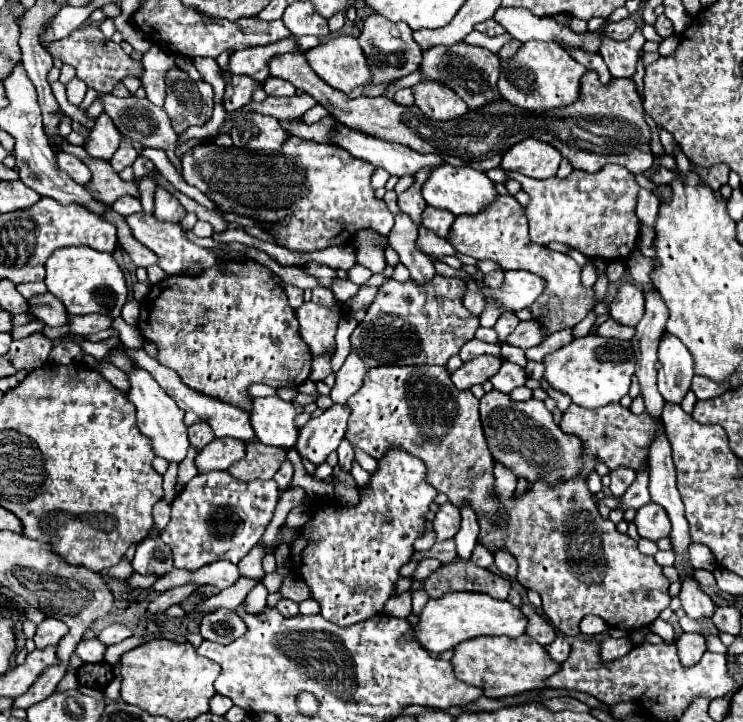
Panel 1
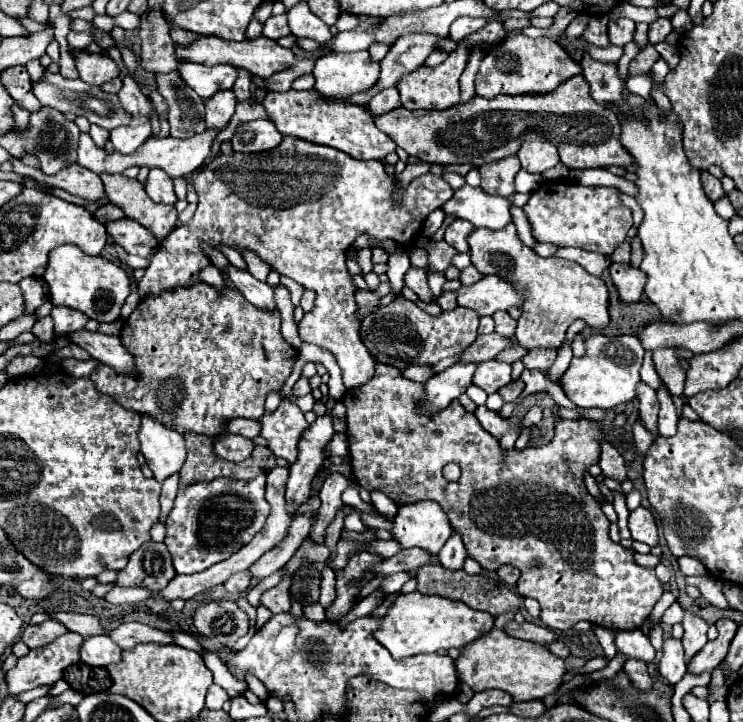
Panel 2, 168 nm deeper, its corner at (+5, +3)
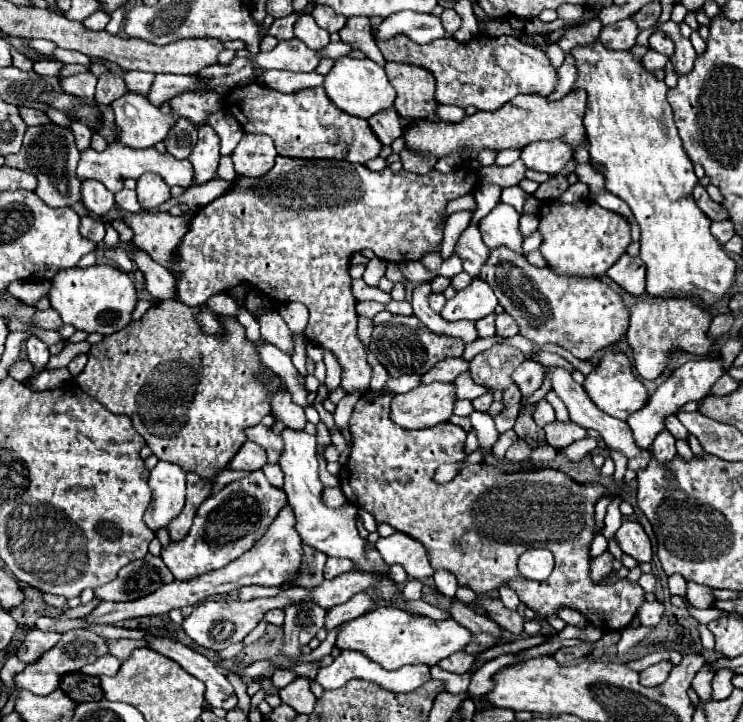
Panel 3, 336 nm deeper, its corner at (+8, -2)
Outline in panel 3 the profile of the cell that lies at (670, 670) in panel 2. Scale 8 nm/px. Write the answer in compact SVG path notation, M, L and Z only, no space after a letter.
M660 662L660 664L648 666L646 670L640 672L640 682L642 682L642 686L660 686L668 678L670 670L672 670L670 662Z

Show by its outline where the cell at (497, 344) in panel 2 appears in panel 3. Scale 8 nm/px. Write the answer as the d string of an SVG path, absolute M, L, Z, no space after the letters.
M446 358L442 362L438 362L438 366L434 366L432 370L428 370L422 376L422 384L430 384L430 382L452 382L458 374L468 370L468 362L462 358Z

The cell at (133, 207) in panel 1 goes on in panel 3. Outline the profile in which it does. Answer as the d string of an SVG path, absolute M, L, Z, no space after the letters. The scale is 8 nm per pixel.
M84 216L84 218L80 220L80 234L82 234L84 238L92 240L94 244L98 244L98 242L102 242L102 238L104 238L104 234L106 234L106 228L104 228L102 222Z

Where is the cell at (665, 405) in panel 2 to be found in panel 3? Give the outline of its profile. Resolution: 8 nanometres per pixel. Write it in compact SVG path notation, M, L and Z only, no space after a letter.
M664 430L662 434L658 434L658 438L656 438L654 444L652 444L652 454L654 454L654 458L656 458L658 462L662 462L662 464L672 462L674 456L676 456L674 442L676 442L676 440L674 440L674 436L672 436L668 430Z

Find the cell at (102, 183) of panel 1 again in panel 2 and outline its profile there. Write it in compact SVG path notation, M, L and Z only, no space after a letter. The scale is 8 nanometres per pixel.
M101 173L101 181L109 201L119 205L127 217L145 225L155 237L167 237L177 225L175 207L153 203L137 179L119 173Z

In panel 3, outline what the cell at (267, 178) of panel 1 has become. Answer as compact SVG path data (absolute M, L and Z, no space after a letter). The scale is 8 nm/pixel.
M278 156L274 168L266 176L238 178L230 192L204 206L192 218L190 230L178 248L178 298L186 306L202 306L214 294L228 292L238 284L250 284L250 288L256 288L256 292L272 302L302 302L310 312L305 337L338 356L342 366L342 388L346 392L370 388L372 368L366 362L366 350L356 336L358 314L350 290L352 278L348 274L352 254L370 248L386 262L400 264L406 258L420 260L442 244L446 204L458 196L474 192L478 184L480 176L468 166L458 166L448 174L430 170L420 176L406 170L392 172L388 166L380 172L372 172L362 164L338 160L292 160Z

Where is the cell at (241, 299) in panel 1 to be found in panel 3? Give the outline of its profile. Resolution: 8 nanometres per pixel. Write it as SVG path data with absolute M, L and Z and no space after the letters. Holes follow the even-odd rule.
M162 300L154 304L124 332L106 336L98 344L92 344L88 364L84 372L76 376L76 382L110 412L126 414L132 420L134 430L144 438L146 446L150 446L158 460L174 462L182 466L182 470L194 472L206 480L214 480L228 464L232 470L260 470L268 462L266 450L250 440L246 442L244 430L260 424L260 420L271 413L270 398L278 388L279 377L260 364L254 344L248 342L244 326L236 318L220 318L226 328L226 338L220 338L202 334L194 320L194 312L196 310L190 310L176 300ZM261 372L274 376L275 381L264 384L256 380L255 374Z

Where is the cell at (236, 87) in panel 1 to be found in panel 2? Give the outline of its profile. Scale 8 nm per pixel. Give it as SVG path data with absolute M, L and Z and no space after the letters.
M221 89L221 93L215 93L213 97L207 99L207 115L205 123L211 129L221 129L229 123L229 119L235 113L237 99L231 89Z

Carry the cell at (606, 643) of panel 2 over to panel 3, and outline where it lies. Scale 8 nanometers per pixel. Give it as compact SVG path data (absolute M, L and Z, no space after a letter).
M566 606L558 608L556 616L562 618L562 620L564 620L566 624L570 624L570 626L588 626L586 618L584 618L580 612L576 612L576 610L572 610L572 608L566 608Z

